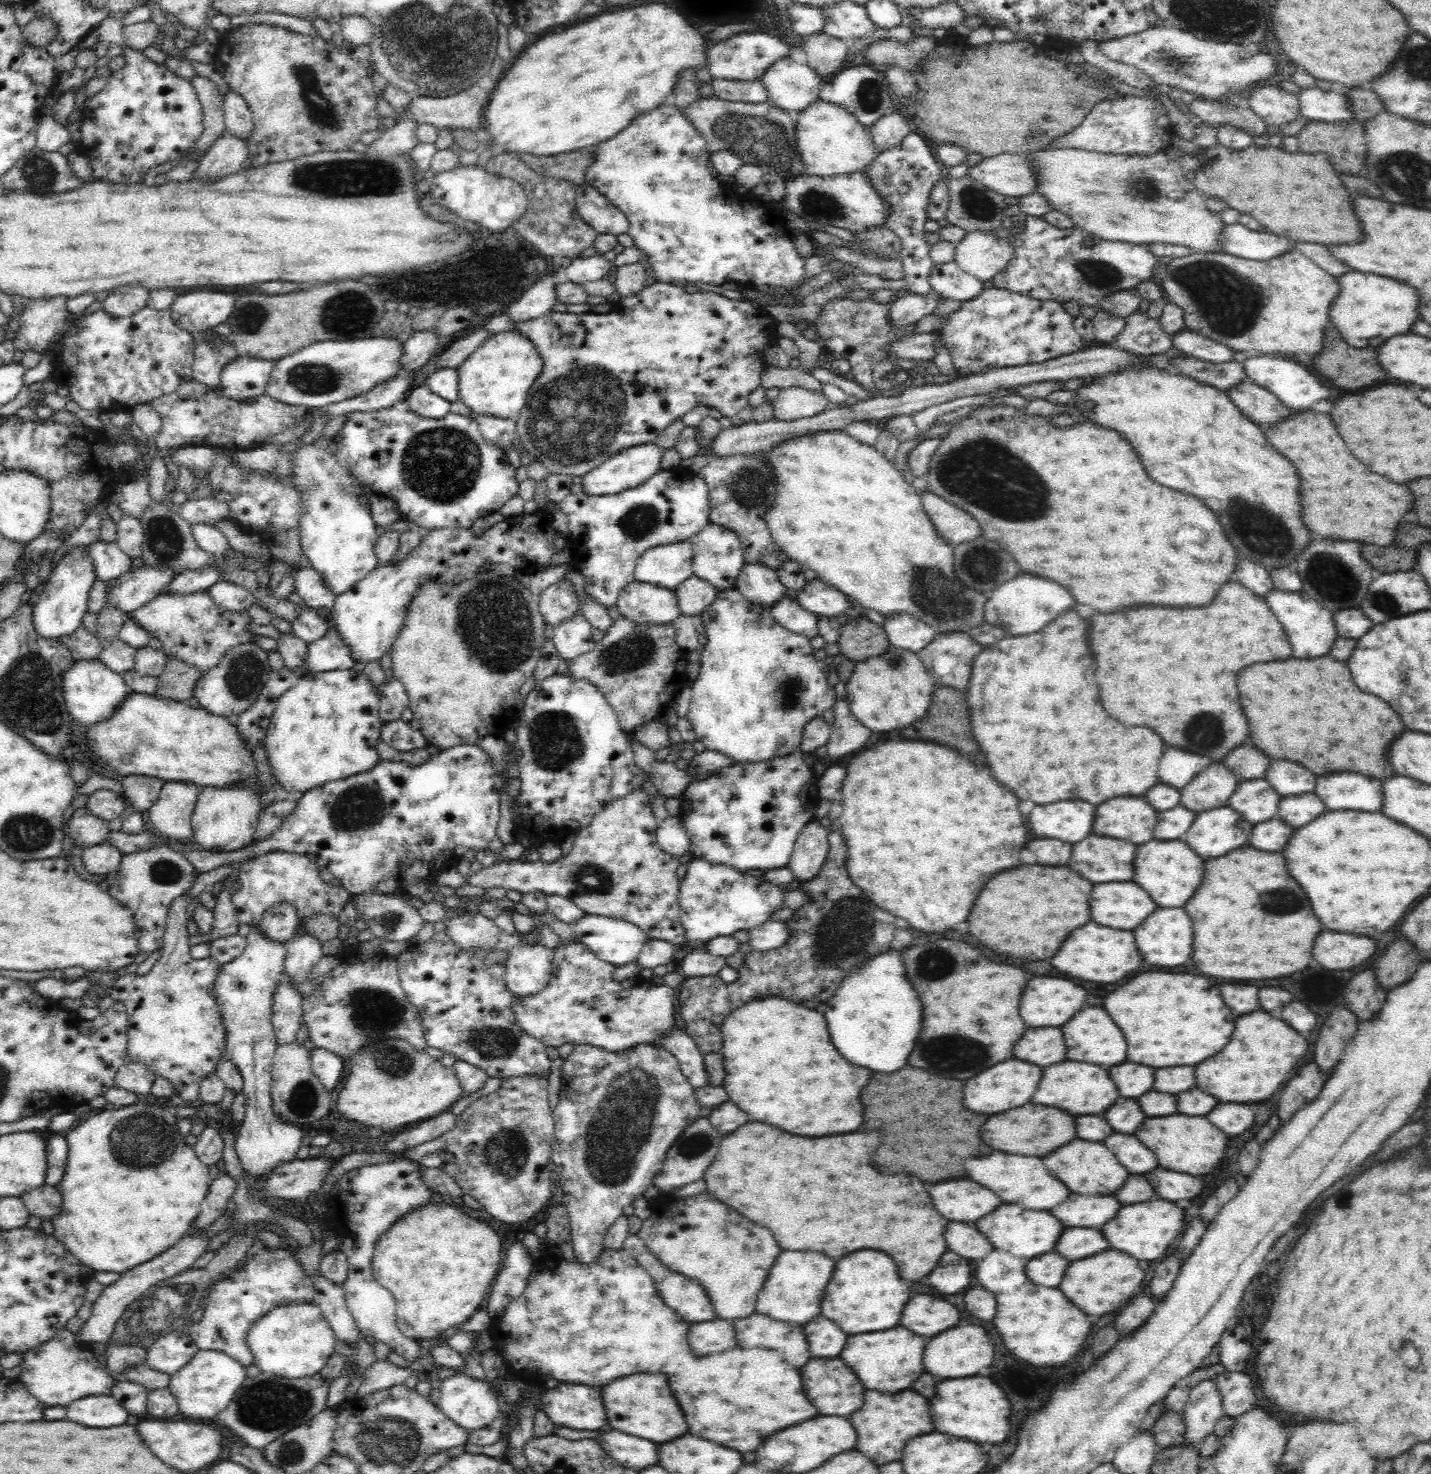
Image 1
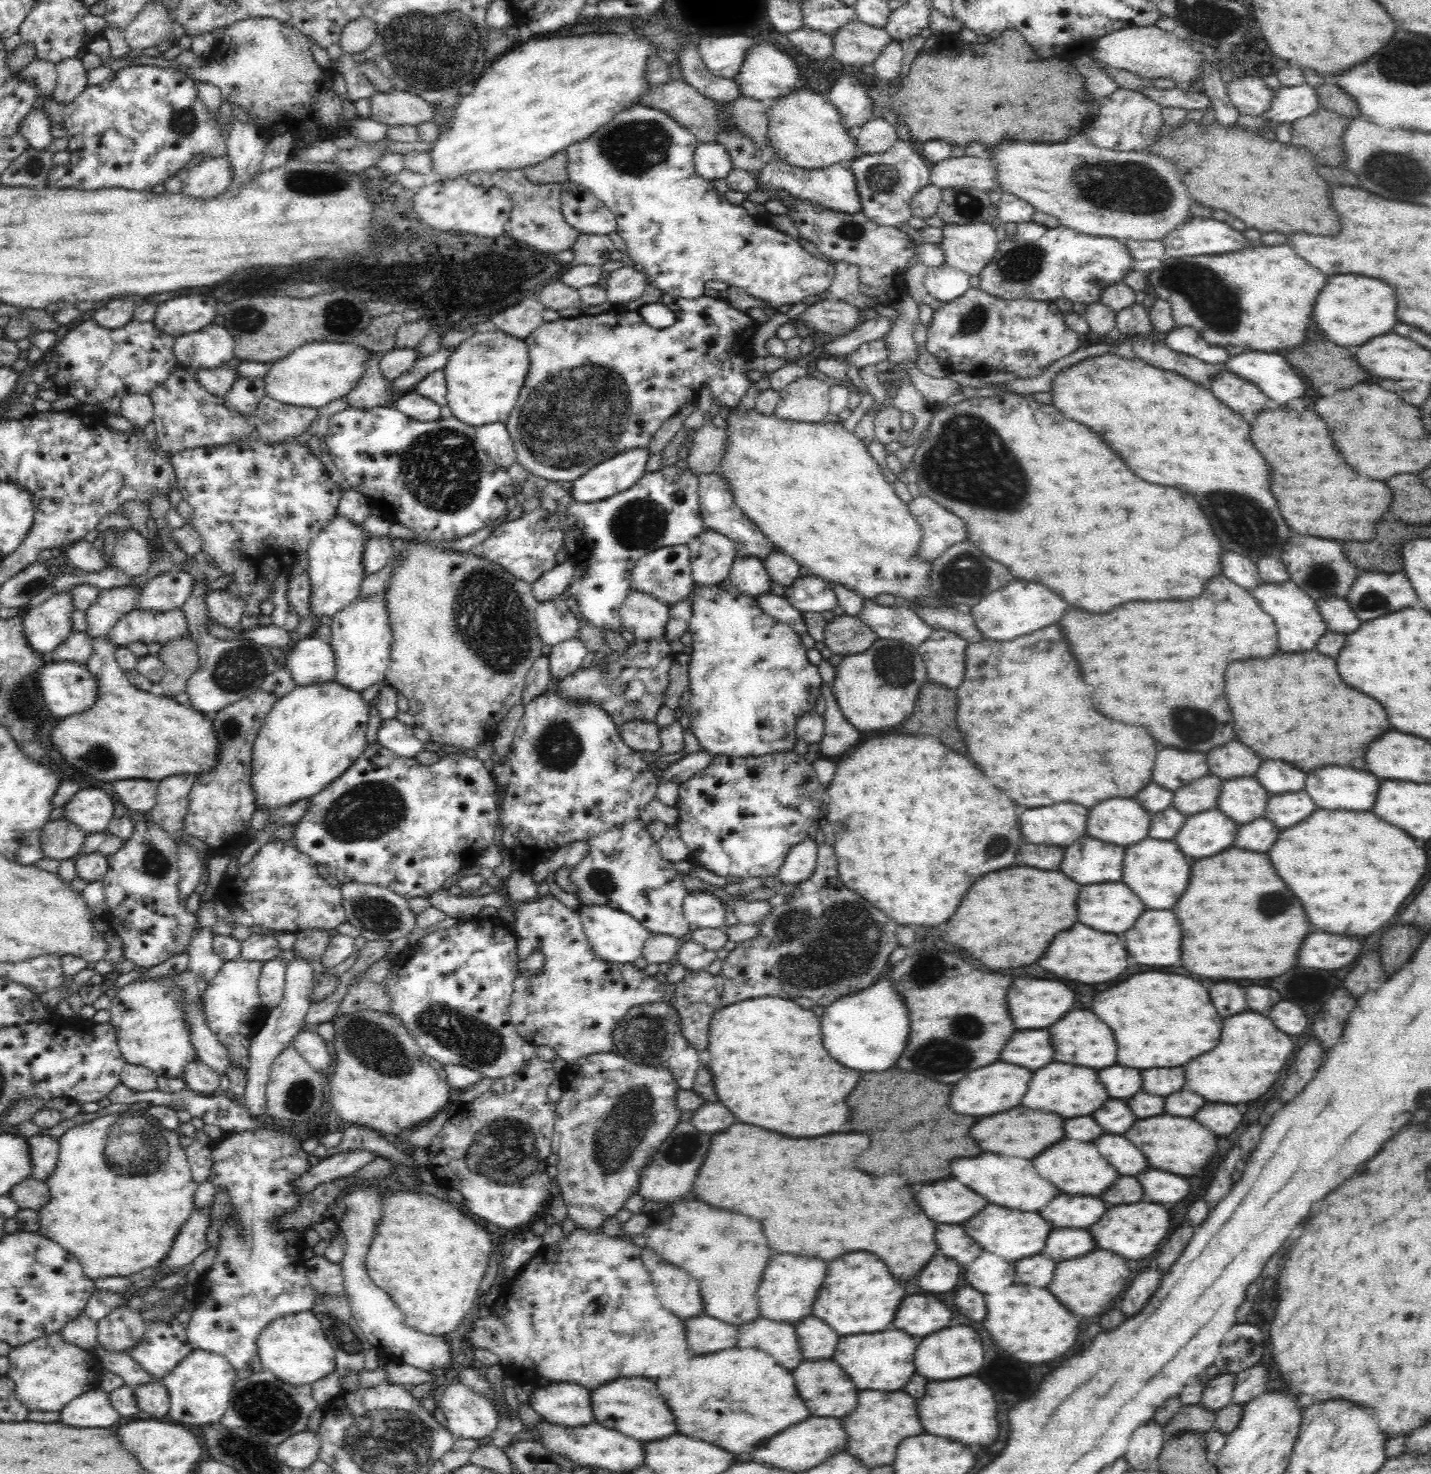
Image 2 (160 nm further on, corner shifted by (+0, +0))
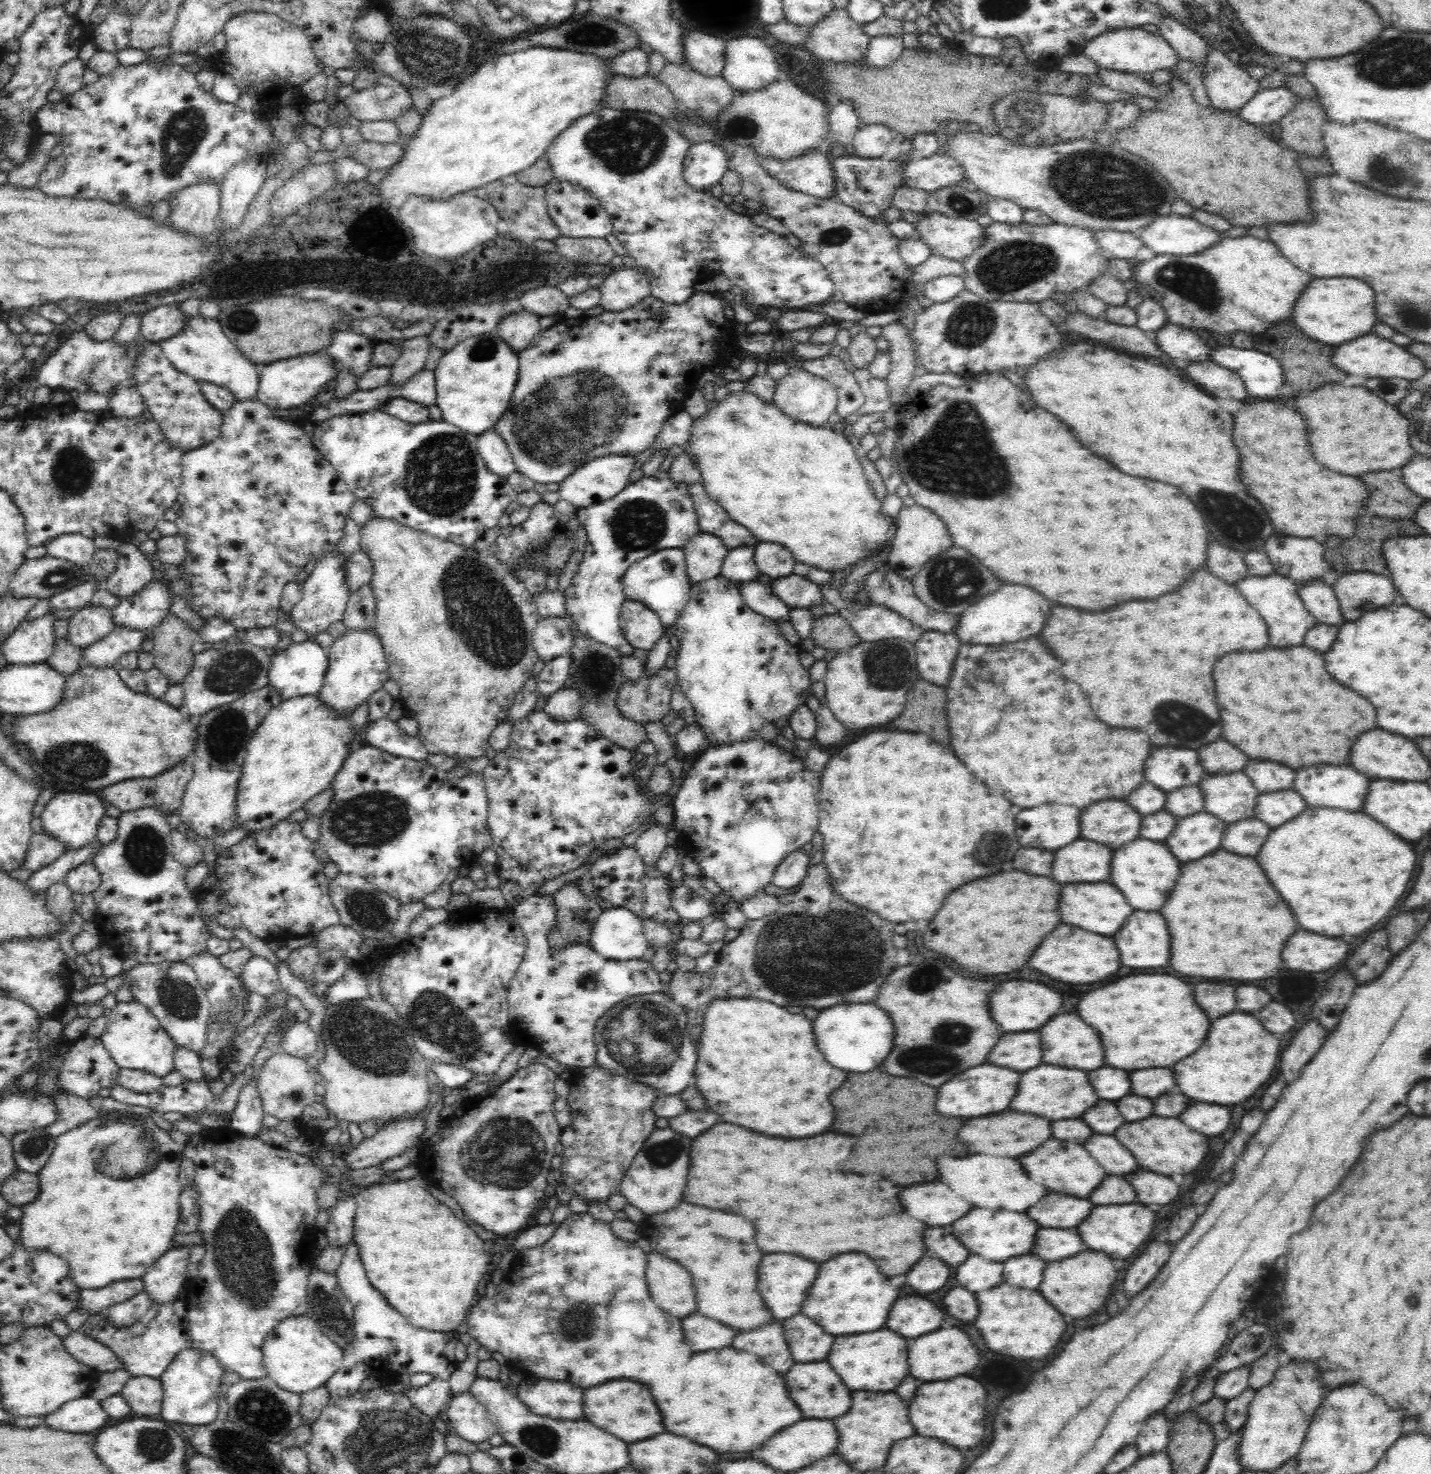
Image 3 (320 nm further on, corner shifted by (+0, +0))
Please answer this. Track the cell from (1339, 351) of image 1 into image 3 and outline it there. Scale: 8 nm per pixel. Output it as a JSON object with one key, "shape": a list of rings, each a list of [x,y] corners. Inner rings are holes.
{"shape":[[[1284,320],[1278,326],[1274,326],[1274,338],[1270,340],[1270,344],[1268,344],[1268,340],[1258,340],[1256,348],[1260,352],[1272,354],[1272,358],[1280,363],[1283,383],[1292,384],[1294,394],[1300,394],[1302,390],[1312,392],[1314,388],[1318,388],[1324,382],[1338,383],[1346,378],[1346,374],[1342,370],[1334,368],[1330,362],[1330,354],[1334,352],[1335,346],[1326,346],[1322,342],[1306,338],[1290,320]]]}

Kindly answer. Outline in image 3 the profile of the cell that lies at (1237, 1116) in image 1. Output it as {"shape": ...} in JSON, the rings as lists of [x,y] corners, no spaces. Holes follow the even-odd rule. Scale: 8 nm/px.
{"shape":[[[1196,1102],[1180,1114],[1180,1120],[1196,1132],[1202,1132],[1206,1136],[1216,1136],[1226,1130],[1226,1126],[1230,1122],[1230,1114],[1222,1106]]]}

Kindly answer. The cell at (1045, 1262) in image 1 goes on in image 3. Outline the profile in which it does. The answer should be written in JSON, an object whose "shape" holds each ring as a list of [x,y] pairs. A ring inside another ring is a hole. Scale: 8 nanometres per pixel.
{"shape":[[[1024,1254],[1004,1262],[1002,1280],[1008,1282],[1010,1286],[1036,1290],[1042,1280],[1042,1270],[1044,1270],[1044,1262],[1038,1256]]]}

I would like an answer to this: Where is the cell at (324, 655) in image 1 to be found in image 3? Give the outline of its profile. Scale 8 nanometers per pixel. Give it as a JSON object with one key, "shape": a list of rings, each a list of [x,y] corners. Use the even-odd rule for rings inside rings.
{"shape":[[[314,641],[294,642],[284,650],[270,650],[268,685],[280,693],[282,701],[304,695],[316,695],[323,684],[328,664],[328,654]]]}

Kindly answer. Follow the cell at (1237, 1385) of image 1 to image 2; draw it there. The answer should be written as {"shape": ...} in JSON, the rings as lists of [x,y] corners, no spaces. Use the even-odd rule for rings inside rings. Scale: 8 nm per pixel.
{"shape":[[[1256,1364],[1248,1370],[1236,1374],[1236,1386],[1232,1394],[1234,1404],[1245,1404],[1268,1390],[1270,1376],[1262,1364]]]}

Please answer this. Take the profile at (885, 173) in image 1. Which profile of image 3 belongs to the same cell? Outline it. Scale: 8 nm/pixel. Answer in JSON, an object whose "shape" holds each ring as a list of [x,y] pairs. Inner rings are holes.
{"shape":[[[834,154],[832,160],[832,171],[834,171],[834,198],[840,203],[844,203],[864,216],[878,216],[882,210],[890,207],[892,192],[902,184],[902,177],[900,177],[900,169],[898,166],[901,164],[901,159],[889,159],[884,157],[880,158],[860,158],[856,155],[836,155]]]}

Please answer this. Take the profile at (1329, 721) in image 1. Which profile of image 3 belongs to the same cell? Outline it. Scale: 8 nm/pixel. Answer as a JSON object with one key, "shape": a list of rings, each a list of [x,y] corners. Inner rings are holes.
{"shape":[[[1306,646],[1292,648],[1268,648],[1254,652],[1224,654],[1212,668],[1216,684],[1216,704],[1220,706],[1222,736],[1232,746],[1240,748],[1252,760],[1270,760],[1288,768],[1300,768],[1308,764],[1334,764],[1342,766],[1348,760],[1348,750],[1362,732],[1376,728],[1376,712],[1372,704],[1358,696],[1354,690],[1344,688],[1332,680],[1324,670],[1324,654]]]}

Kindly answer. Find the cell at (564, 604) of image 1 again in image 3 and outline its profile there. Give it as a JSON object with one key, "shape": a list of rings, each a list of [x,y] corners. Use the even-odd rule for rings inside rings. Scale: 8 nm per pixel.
{"shape":[[[565,618],[539,619],[533,634],[532,646],[538,660],[545,663],[568,653],[573,637],[574,631]]]}

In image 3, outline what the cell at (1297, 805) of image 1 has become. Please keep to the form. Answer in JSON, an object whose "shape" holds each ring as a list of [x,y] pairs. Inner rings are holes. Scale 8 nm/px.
{"shape":[[[1292,789],[1259,793],[1253,816],[1264,822],[1266,826],[1276,828],[1276,826],[1282,826],[1284,822],[1292,820],[1306,806],[1306,801],[1302,796]]]}

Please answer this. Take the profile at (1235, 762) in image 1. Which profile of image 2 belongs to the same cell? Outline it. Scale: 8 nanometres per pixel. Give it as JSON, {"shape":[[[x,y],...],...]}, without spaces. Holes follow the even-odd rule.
{"shape":[[[1228,742],[1206,755],[1209,774],[1221,779],[1253,776],[1260,766],[1260,758],[1240,742]]]}

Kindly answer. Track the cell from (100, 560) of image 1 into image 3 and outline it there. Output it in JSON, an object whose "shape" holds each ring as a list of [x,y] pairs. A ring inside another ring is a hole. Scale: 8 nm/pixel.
{"shape":[[[62,534],[46,542],[46,554],[86,568],[96,550],[94,540],[82,534]]]}

